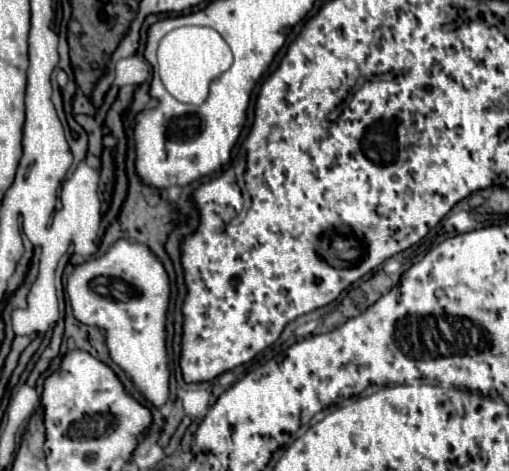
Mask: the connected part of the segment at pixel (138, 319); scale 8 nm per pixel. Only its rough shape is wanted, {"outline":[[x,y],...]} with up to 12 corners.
{"outline":[[140,242],[74,268],[74,316],[160,409],[170,278]]}

